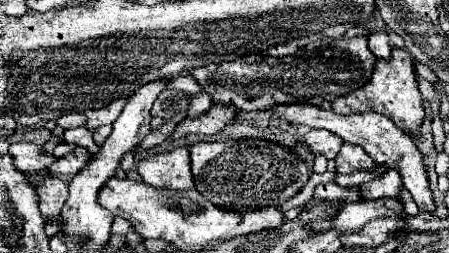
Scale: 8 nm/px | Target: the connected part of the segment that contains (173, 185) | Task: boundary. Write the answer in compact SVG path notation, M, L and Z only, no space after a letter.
M176 148L168 154L156 154L138 162L138 174L146 184L168 190L190 190L194 178L190 172L188 148Z

